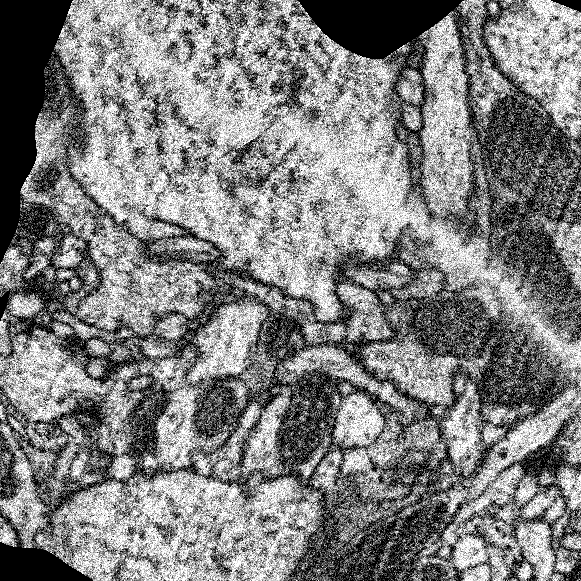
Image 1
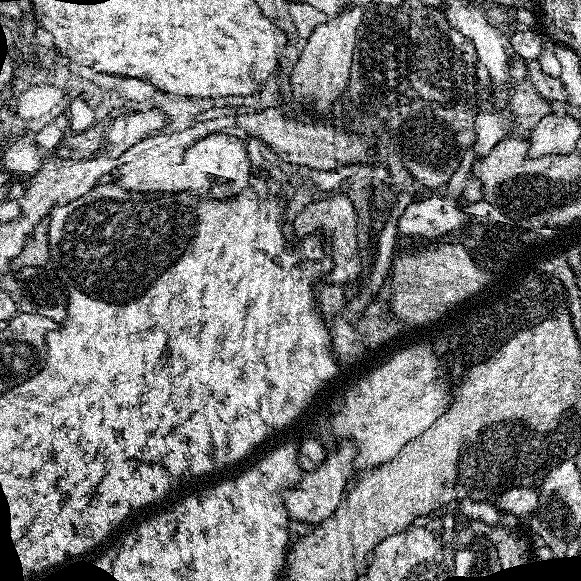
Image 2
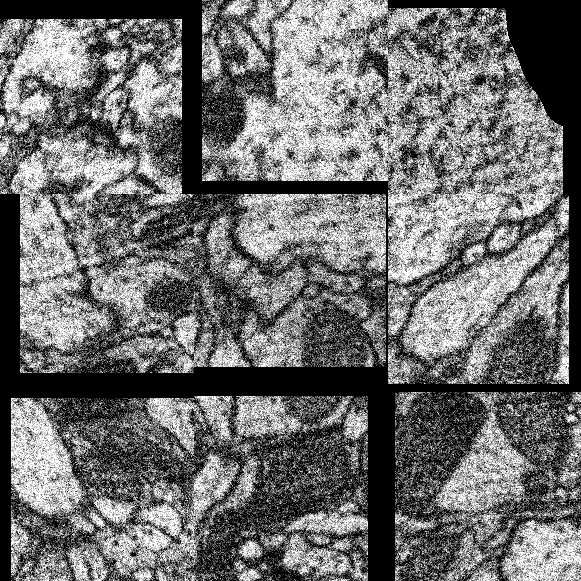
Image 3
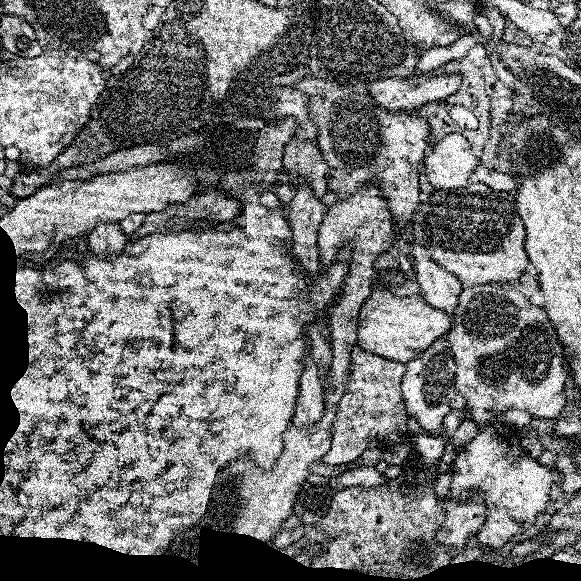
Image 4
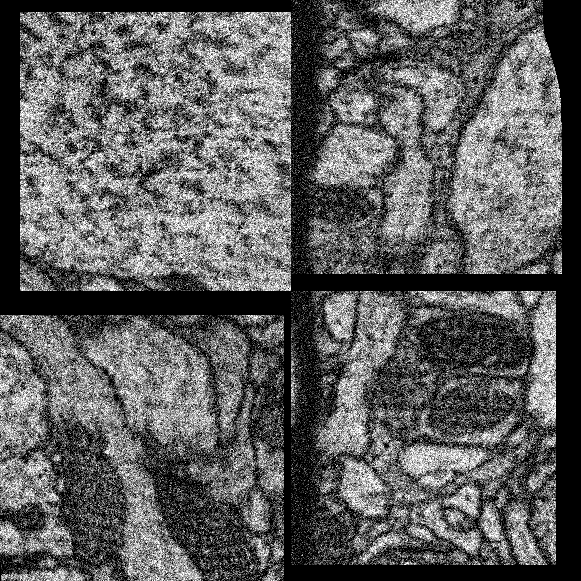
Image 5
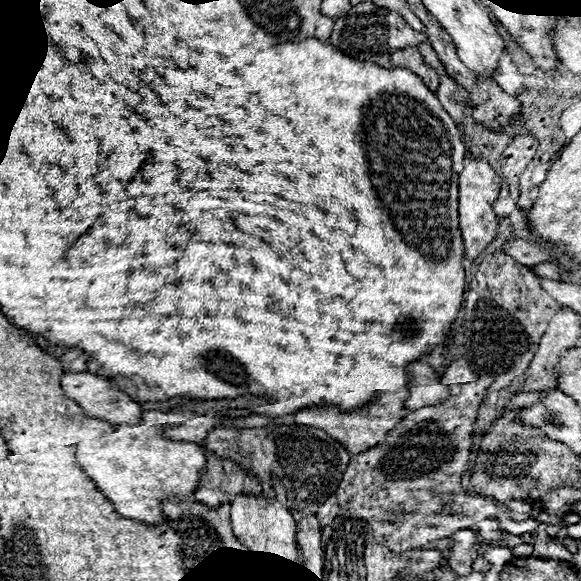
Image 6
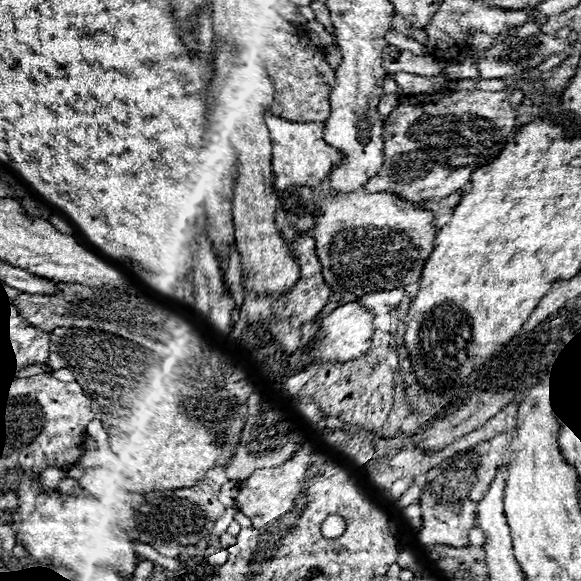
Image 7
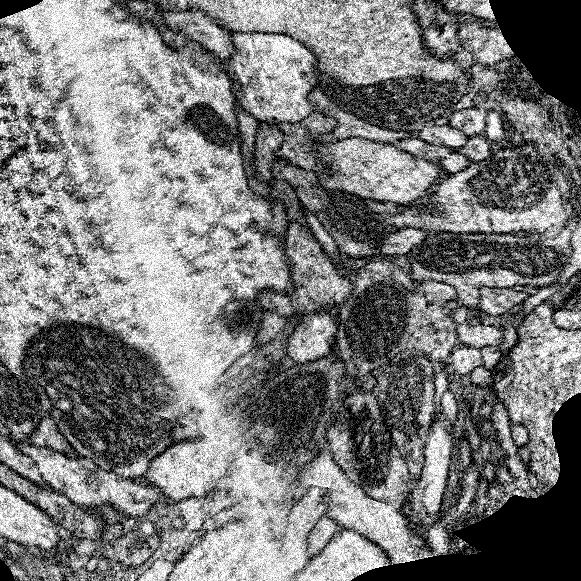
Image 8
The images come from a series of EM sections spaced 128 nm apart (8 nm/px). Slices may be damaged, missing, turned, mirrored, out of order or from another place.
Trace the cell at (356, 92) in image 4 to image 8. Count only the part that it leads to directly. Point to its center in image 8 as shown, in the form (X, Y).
(372, 169)

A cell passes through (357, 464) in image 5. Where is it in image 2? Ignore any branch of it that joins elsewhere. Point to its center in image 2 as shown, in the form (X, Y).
(555, 135)

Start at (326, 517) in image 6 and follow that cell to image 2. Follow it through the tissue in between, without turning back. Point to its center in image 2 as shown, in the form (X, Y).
(433, 218)

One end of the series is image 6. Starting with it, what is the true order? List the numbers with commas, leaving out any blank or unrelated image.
6, 8, 2, 5, 3, 1, 4, 7

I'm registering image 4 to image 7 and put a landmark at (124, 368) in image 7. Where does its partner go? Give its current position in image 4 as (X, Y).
(174, 101)

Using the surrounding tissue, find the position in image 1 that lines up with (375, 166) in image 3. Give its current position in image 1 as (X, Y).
(300, 202)

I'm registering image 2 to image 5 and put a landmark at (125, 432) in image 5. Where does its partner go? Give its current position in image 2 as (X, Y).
(408, 441)

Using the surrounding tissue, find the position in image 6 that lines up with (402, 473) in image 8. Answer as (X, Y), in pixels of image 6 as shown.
(573, 446)

